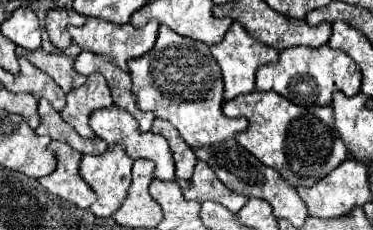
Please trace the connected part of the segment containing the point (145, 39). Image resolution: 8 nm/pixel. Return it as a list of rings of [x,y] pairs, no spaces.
[[[91,17],[91,19],[87,19],[87,23],[83,27],[69,27],[69,35],[81,49],[97,53],[97,55],[105,55],[117,67],[127,71],[127,61],[129,59],[141,57],[143,53],[147,53],[147,49],[151,49],[151,45],[155,45],[157,29],[159,29],[159,21],[149,21],[145,27],[137,29],[131,23],[117,25],[117,23],[109,23],[109,21],[101,21],[101,19]]]

